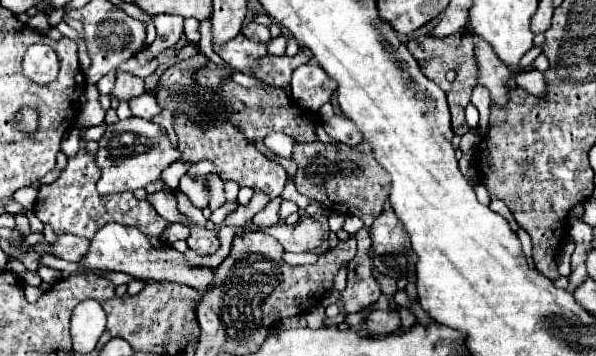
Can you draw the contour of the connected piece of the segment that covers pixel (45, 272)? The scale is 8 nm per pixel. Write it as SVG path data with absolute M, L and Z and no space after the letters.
M41 264L41 266L39 266L37 274L39 274L39 276L41 276L41 280L43 280L43 282L47 282L47 284L55 284L55 282L61 278L61 272L59 272L59 270L49 268L49 266L45 266L45 264Z

